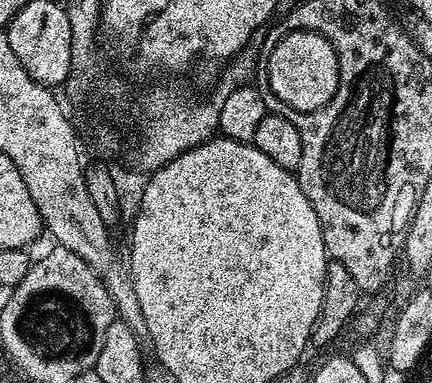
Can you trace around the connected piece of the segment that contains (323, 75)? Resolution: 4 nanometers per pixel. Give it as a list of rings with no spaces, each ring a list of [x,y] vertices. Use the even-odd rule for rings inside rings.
[[[295,30],[286,32],[272,46],[268,57],[272,92],[297,112],[315,112],[325,107],[338,88],[338,57],[333,43],[317,31]]]

